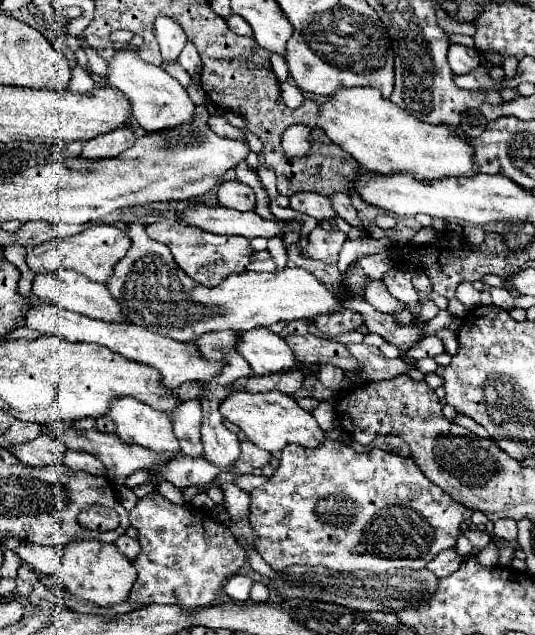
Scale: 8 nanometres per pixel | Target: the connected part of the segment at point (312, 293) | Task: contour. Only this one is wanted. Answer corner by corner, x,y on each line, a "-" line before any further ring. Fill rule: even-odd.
130,221
132,247
114,265
114,273
106,283
108,291
122,307
128,321
176,341
196,341
210,331
248,331
252,327
270,327
276,321
312,319
318,313
330,313
340,307
324,283
306,269
286,267
276,273
252,273
226,277
218,287
202,287
190,279
172,259
166,245
146,235
146,221

